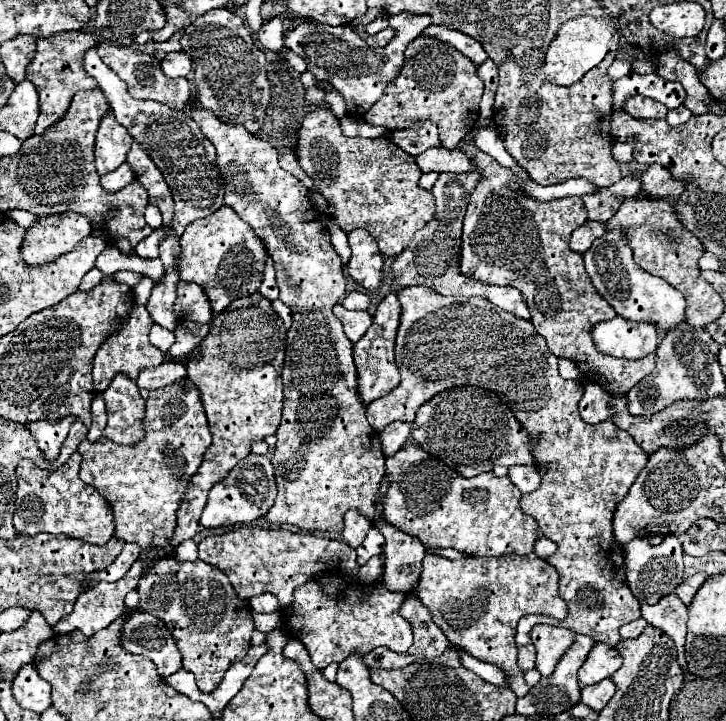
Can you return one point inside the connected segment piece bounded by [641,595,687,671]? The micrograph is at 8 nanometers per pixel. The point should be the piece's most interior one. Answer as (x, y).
(670, 615)

